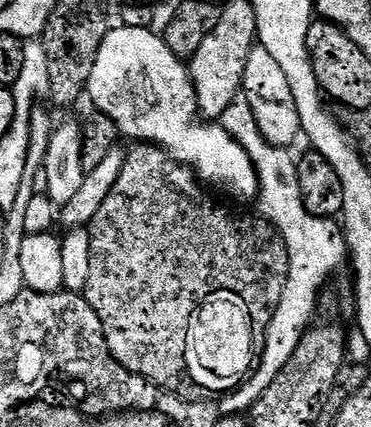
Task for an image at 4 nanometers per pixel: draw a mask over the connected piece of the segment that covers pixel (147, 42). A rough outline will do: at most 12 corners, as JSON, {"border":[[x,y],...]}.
{"border":[[110,28],[87,97],[122,138],[258,196],[251,159],[199,120],[164,36]]}

